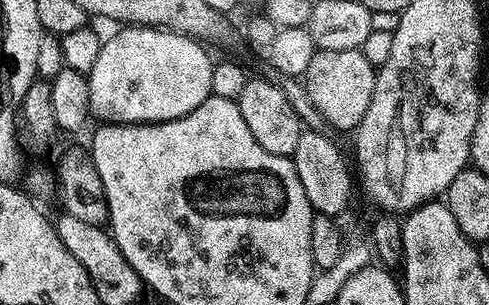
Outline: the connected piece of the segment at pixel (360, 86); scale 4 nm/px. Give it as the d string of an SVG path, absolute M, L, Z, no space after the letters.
M360 49L316 51L305 73L307 96L311 99L312 106L333 127L350 133L359 125L361 118L365 118L365 110L369 108L369 98L375 85L376 71Z

